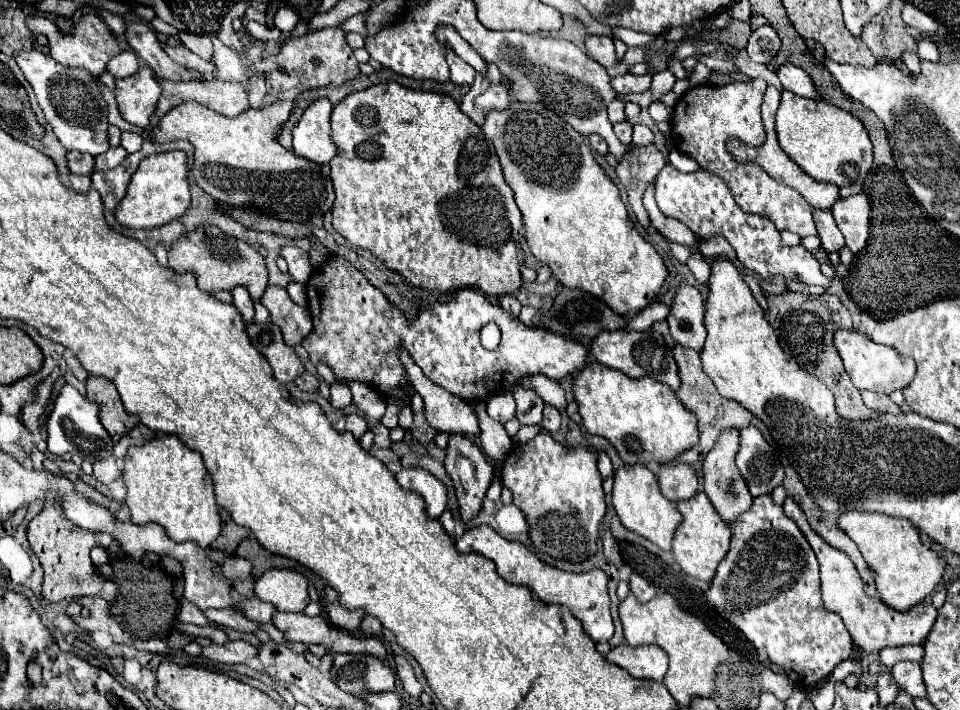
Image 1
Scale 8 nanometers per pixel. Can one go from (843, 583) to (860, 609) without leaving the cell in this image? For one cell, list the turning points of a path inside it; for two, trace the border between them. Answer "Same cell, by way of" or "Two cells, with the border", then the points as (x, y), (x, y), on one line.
Same cell, by way of (846, 601)

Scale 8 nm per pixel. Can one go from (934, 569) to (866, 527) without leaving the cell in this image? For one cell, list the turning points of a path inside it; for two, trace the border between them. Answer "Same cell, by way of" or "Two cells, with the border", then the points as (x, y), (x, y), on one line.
Same cell, by way of (897, 550)

